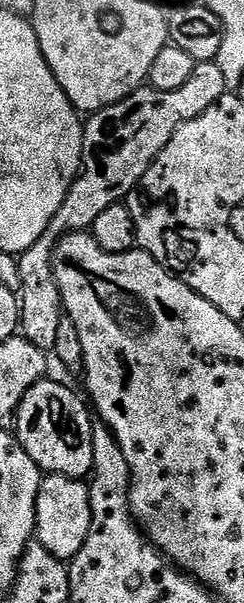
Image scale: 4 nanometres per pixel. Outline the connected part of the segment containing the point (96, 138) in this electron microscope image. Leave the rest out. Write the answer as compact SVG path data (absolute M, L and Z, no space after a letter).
M218 62L195 63L192 77L188 77L188 82L180 89L165 91L143 85L128 98L108 105L103 111L93 112L85 120L82 169L68 189L60 209L56 209L56 217L52 217L48 229L44 229L40 241L17 256L20 285L16 294L22 338L32 341L32 345L47 353L53 352L56 345L56 328L64 317L60 289L54 276L54 247L58 241L76 231L89 232L96 217L100 217L108 205L123 202L156 161L164 145L168 145L172 133L176 133L180 125L200 117L204 109L216 105L227 91Z

